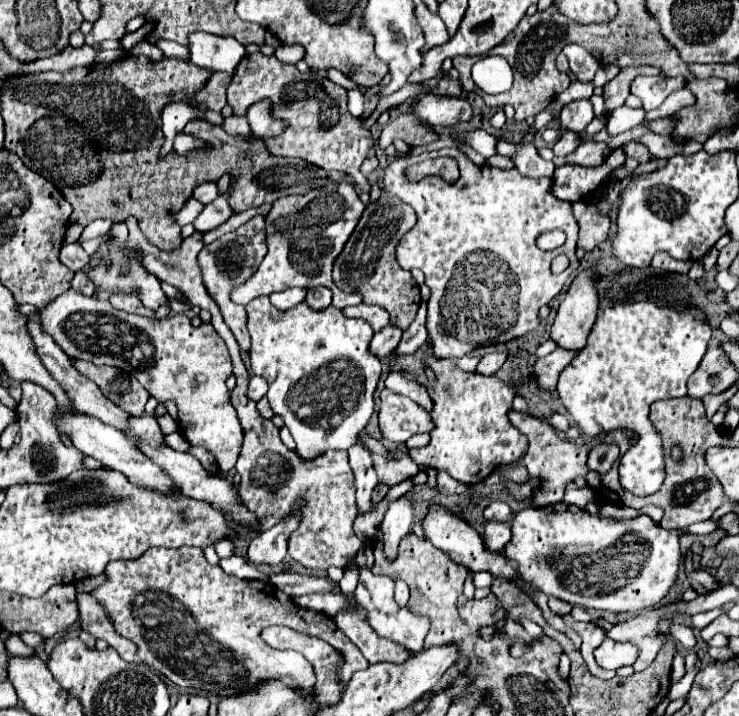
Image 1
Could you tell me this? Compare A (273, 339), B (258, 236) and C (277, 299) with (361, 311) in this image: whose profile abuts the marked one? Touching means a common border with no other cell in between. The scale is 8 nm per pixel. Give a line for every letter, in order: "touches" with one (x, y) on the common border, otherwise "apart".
A: touches (359, 318)
B: apart
C: apart

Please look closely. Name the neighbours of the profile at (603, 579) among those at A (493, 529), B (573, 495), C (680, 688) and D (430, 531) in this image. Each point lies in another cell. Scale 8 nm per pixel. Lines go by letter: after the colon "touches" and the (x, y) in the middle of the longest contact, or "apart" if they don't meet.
A: touches (510, 538)
B: touches (574, 505)
C: apart
D: touches (511, 560)

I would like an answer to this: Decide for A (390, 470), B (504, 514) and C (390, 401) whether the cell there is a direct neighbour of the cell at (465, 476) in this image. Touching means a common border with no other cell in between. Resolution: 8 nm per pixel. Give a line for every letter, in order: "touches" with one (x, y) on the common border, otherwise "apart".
A: touches (413, 460)
B: apart
C: touches (432, 422)

